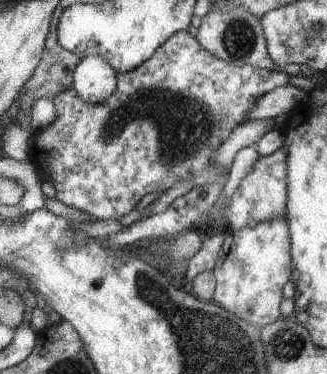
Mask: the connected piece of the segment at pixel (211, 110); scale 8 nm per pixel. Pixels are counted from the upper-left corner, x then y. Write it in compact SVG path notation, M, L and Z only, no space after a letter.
M180 31L160 46L152 55L152 58L149 58L143 65L135 68L134 71L118 73L116 92L112 96L109 96L108 100L105 100L103 103L85 101L74 88L65 90L58 97L54 98L56 118L49 125L41 127L34 132L31 148L29 149L31 162L44 180L50 180L53 183L57 200L68 206L87 212L98 218L98 220L114 219L120 221L123 216L132 214L132 210L138 206L138 202L144 196L148 196L148 194L166 192L166 190L174 188L178 182L188 182L188 180L192 184L192 189L214 183L219 178L219 175L222 175L227 170L227 167L214 166L212 164L212 156L222 148L222 144L230 138L230 134L238 126L242 126L244 122L248 122L249 113L258 104L260 98L278 87L292 85L292 79L293 76L289 75L286 71L257 69L252 65L239 67L226 62L224 59L219 59L216 55L209 53L194 36L190 36L186 31Z

